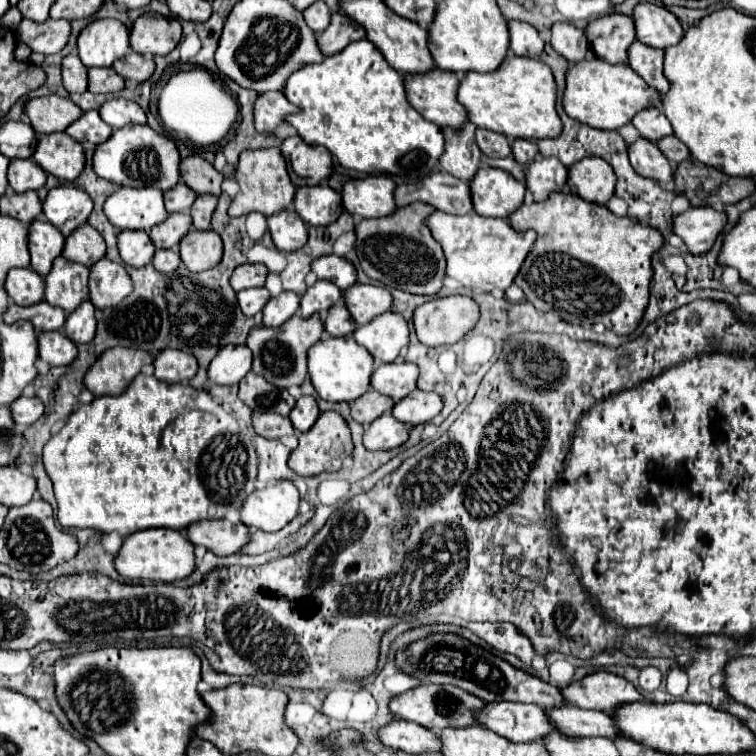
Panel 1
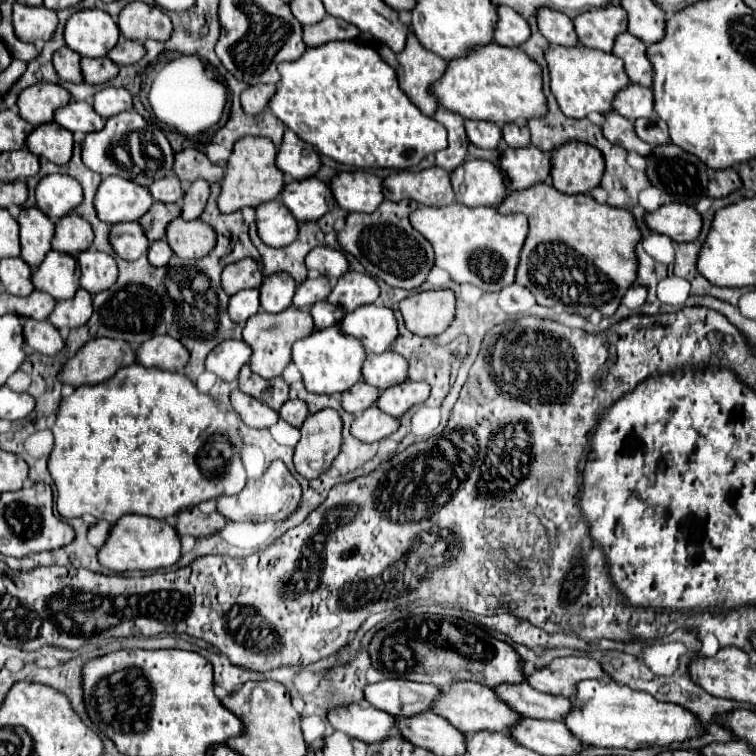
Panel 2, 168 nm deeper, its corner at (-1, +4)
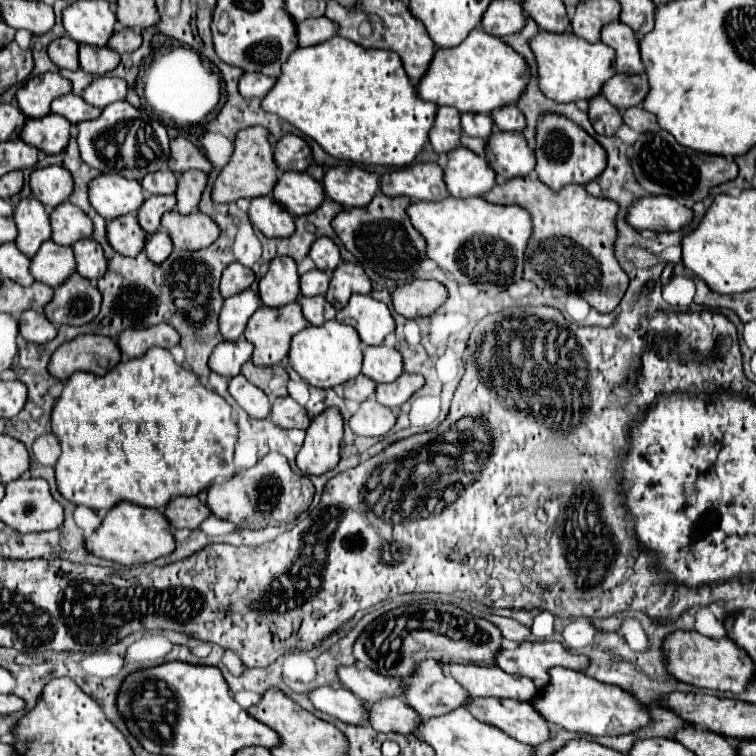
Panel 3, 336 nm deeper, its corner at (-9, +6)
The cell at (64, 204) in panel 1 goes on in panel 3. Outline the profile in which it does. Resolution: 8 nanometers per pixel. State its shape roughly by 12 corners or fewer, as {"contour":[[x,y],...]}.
{"contour":[[52,165],[30,177],[34,197],[48,209],[70,199],[74,179]]}

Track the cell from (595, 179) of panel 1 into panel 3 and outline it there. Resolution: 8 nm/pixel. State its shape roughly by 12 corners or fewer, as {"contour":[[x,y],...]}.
{"contour":[[566,117],[536,129],[538,179],[560,191],[606,169],[606,149]]}

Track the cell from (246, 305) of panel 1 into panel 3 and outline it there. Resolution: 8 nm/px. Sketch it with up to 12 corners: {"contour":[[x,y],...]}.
{"contour":[[252,289],[228,297],[220,313],[220,333],[236,341],[260,303]]}

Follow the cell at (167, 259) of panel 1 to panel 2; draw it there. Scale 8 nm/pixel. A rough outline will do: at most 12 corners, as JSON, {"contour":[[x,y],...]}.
{"contour":[[166,239],[148,247],[148,261],[156,267],[166,265],[172,255]]}

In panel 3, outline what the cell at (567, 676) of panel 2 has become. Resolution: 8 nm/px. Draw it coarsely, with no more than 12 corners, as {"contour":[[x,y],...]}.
{"contour":[[522,643],[502,649],[496,665],[548,685],[556,665],[582,671],[588,657],[562,643]]}

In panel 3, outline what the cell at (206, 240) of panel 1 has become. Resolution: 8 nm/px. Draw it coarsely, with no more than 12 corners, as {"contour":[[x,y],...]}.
{"contour":[[200,211],[162,217],[174,247],[206,249],[220,227]]}

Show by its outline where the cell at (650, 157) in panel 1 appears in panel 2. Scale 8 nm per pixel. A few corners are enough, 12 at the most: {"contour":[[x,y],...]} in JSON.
{"contour":[[604,115],[604,137],[628,151],[648,155],[628,119]]}

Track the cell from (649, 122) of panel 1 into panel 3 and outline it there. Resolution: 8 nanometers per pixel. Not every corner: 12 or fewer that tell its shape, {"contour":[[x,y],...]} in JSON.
{"contour":[[618,73],[604,85],[604,97],[618,109],[644,103],[648,79]]}

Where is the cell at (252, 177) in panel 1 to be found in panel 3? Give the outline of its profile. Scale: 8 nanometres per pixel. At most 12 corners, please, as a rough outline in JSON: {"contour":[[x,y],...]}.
{"contour":[[270,131],[236,135],[212,199],[270,195],[278,181]]}

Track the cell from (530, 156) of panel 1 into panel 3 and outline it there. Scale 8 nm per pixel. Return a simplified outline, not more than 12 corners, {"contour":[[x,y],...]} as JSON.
{"contour":[[516,107],[498,109],[494,125],[500,131],[522,133],[526,117]]}

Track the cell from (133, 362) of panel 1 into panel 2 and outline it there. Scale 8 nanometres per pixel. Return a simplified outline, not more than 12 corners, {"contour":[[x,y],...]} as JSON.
{"contour":[[92,339],[66,361],[62,383],[96,385],[136,353],[120,339]]}

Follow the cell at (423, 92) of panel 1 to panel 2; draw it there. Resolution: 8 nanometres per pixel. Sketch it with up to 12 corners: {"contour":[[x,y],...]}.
{"contour":[[408,35],[392,53],[370,39],[396,69],[400,89],[426,115],[438,109],[428,83],[444,75],[448,63]]}

